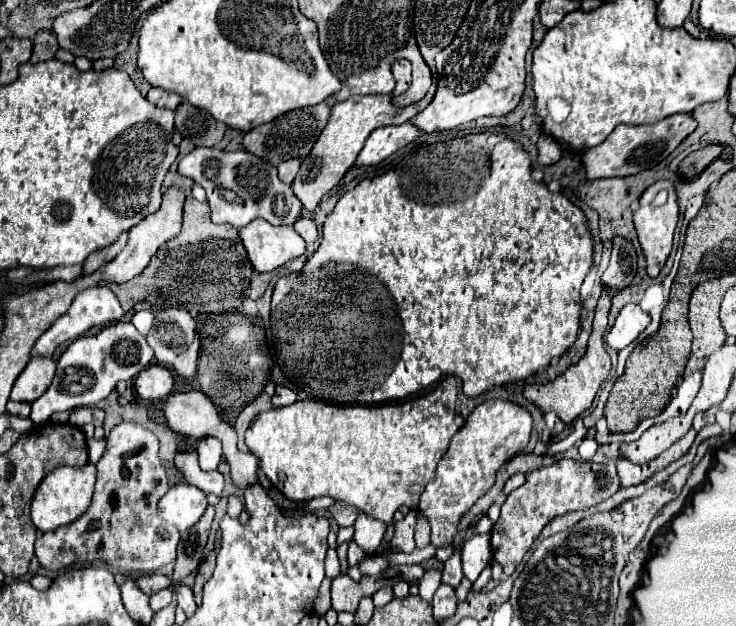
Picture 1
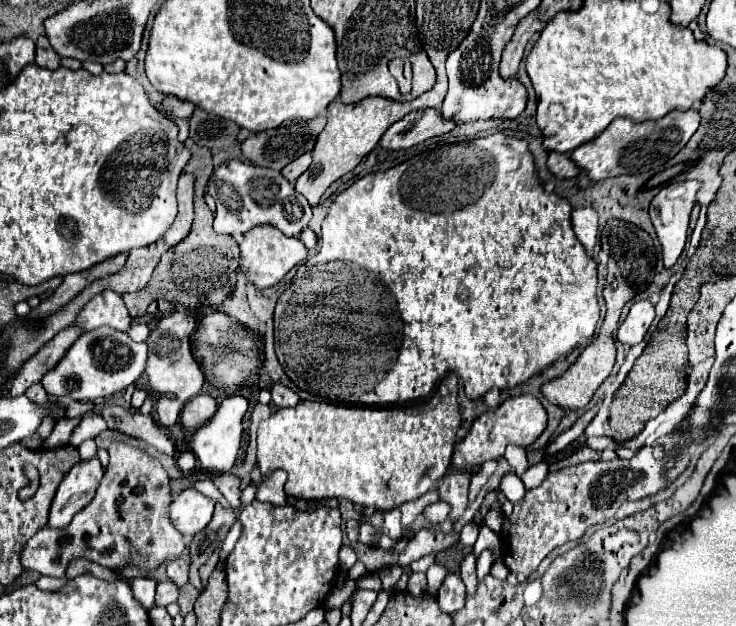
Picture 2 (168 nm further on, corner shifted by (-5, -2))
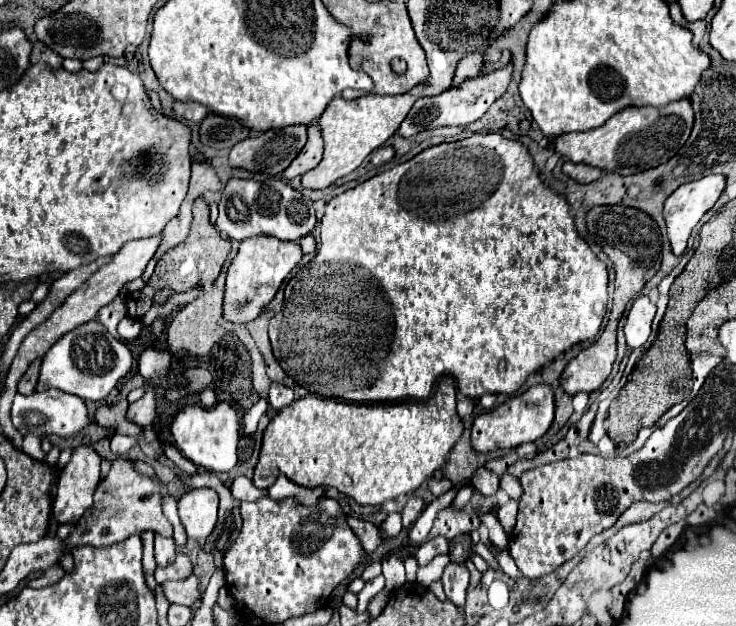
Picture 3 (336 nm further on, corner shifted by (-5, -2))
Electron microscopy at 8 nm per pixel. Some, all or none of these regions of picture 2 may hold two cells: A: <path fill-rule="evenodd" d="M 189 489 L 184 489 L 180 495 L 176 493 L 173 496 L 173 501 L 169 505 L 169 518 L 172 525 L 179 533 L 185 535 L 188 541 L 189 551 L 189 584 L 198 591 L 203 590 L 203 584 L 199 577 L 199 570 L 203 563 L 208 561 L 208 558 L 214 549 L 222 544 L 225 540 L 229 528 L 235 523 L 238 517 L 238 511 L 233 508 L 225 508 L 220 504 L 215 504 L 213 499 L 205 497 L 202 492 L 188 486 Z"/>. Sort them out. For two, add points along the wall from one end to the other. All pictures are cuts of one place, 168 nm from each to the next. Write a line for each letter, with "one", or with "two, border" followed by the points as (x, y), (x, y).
A: two, border (215, 504), (209, 521), (189, 540)

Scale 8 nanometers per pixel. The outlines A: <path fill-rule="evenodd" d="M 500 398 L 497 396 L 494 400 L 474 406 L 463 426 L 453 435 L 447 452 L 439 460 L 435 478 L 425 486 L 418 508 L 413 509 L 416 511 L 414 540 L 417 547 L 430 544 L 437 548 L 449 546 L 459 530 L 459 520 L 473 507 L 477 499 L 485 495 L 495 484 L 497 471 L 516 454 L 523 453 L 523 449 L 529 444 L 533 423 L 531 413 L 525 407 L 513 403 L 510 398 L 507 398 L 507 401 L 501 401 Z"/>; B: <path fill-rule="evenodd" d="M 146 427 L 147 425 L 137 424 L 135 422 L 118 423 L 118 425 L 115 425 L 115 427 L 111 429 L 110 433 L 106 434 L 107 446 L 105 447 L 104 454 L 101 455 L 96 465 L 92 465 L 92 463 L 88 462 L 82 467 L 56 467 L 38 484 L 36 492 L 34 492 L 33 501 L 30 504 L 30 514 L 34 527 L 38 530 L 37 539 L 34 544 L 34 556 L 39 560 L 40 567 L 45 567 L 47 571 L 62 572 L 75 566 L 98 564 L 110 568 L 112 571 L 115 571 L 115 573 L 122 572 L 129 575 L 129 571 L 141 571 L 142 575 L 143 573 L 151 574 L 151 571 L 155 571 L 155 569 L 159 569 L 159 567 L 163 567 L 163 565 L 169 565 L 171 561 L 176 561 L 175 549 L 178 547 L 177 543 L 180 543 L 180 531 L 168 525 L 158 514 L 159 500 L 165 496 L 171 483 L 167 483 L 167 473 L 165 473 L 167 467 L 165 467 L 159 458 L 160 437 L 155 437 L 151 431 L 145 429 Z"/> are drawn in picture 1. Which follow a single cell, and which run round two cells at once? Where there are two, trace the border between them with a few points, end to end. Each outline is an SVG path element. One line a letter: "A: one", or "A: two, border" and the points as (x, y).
A: two, border (418, 507), (421, 515), (429, 525), (429, 540), (431, 543)
B: two, border (96, 465), (95, 484), (91, 502), (87, 509), (72, 522), (49, 531), (38, 532)

